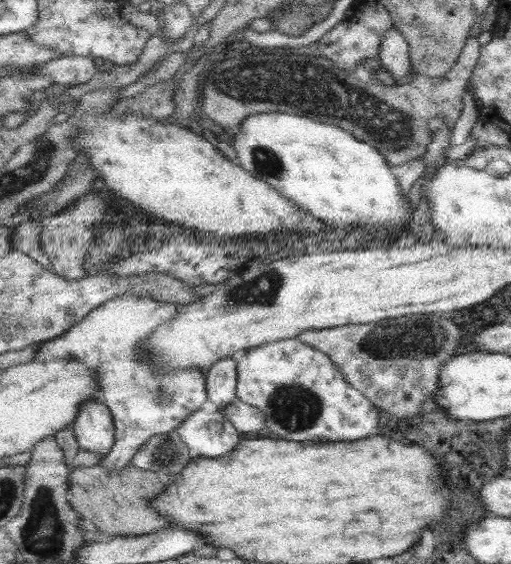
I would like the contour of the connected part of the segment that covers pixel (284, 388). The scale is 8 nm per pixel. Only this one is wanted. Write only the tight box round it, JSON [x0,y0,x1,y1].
[233,337,378,442]

